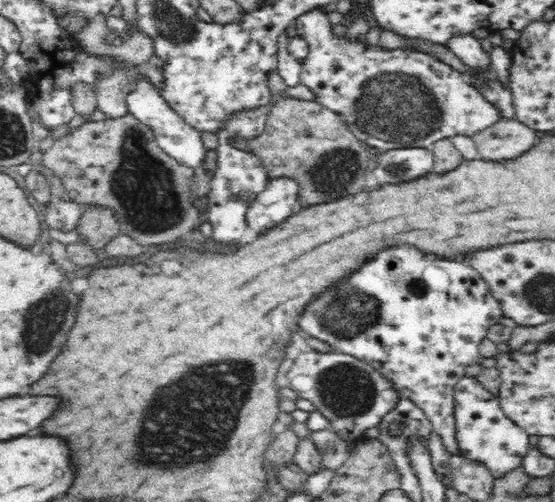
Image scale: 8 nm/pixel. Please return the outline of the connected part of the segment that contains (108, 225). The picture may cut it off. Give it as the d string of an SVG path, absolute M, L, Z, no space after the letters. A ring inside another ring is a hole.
M91 204L86 206L77 231L96 251L105 248L112 239L119 236L122 233L121 228L115 211L106 205Z

